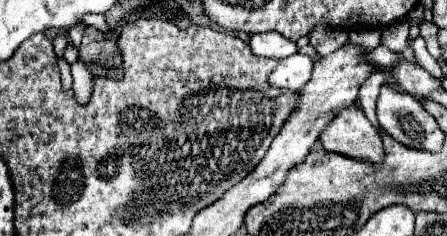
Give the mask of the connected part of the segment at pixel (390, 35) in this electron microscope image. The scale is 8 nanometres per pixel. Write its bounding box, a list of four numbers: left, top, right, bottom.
[381,21,413,60]

